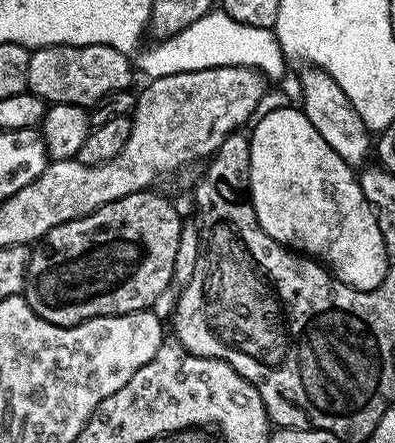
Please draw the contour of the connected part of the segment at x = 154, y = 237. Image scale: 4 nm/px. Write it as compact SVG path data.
M153 189L141 190L140 192L132 192L120 200L112 200L108 204L96 208L96 212L92 212L88 216L77 218L76 220L68 220L64 224L52 228L40 239L37 245L30 250L30 259L28 260L28 268L26 269L26 284L24 287L25 300L32 308L32 312L36 312L36 316L40 316L57 326L75 326L84 320L92 320L100 316L120 316L121 314L131 314L137 310L151 309L155 305L153 302L166 289L171 289L174 281L176 247L180 244L180 228L182 227L184 218L183 215L178 215L177 208L164 195L154 193Z

